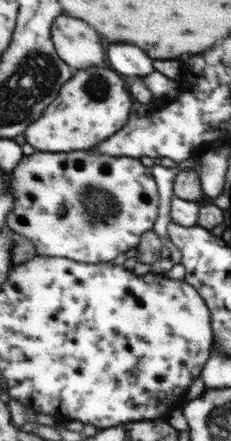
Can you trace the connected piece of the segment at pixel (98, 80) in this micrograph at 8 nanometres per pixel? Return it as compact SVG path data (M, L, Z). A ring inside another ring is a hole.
M106 68L76 69L74 80L62 88L58 100L50 104L50 108L44 112L42 120L32 124L26 134L26 142L30 142L34 149L42 152L70 152L70 150L88 151L118 132L130 114L132 100L124 88L124 82L118 74Z

